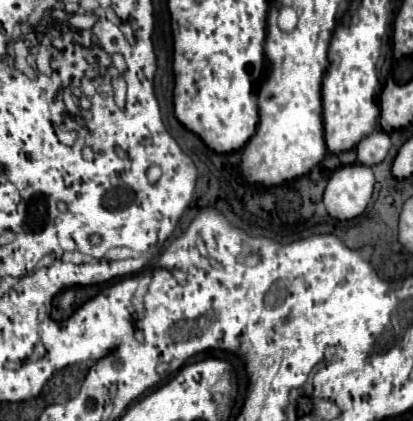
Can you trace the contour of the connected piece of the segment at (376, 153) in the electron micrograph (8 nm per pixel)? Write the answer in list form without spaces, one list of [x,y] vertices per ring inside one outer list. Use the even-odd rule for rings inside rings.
[[[373,131],[357,145],[357,161],[361,161],[361,165],[379,165],[385,159],[389,147],[389,133]]]

